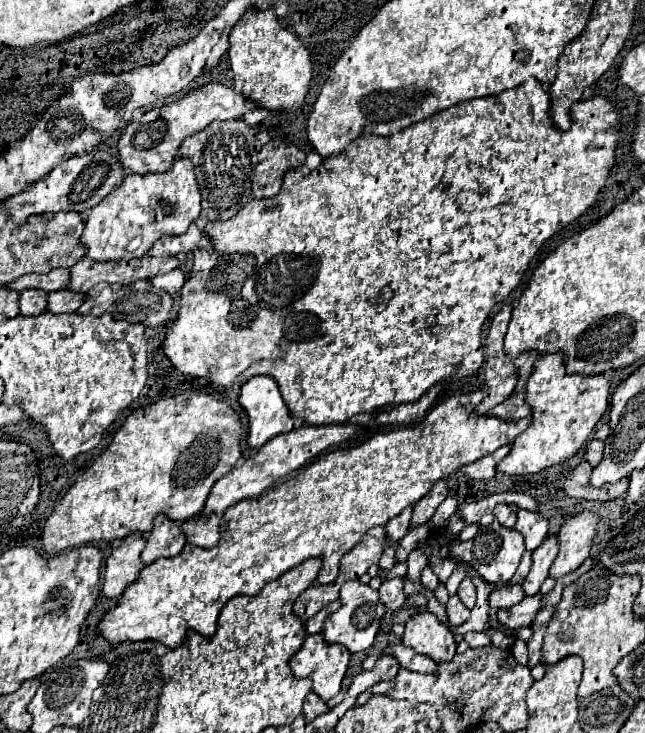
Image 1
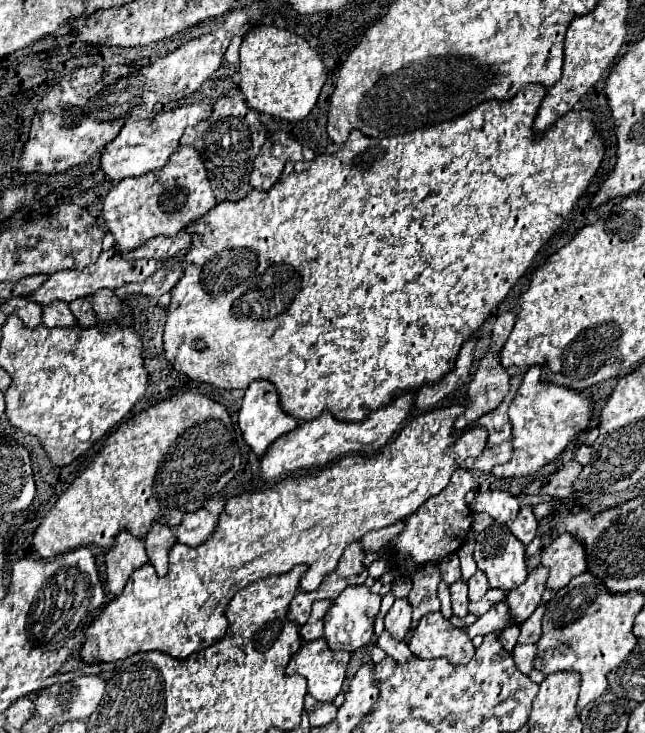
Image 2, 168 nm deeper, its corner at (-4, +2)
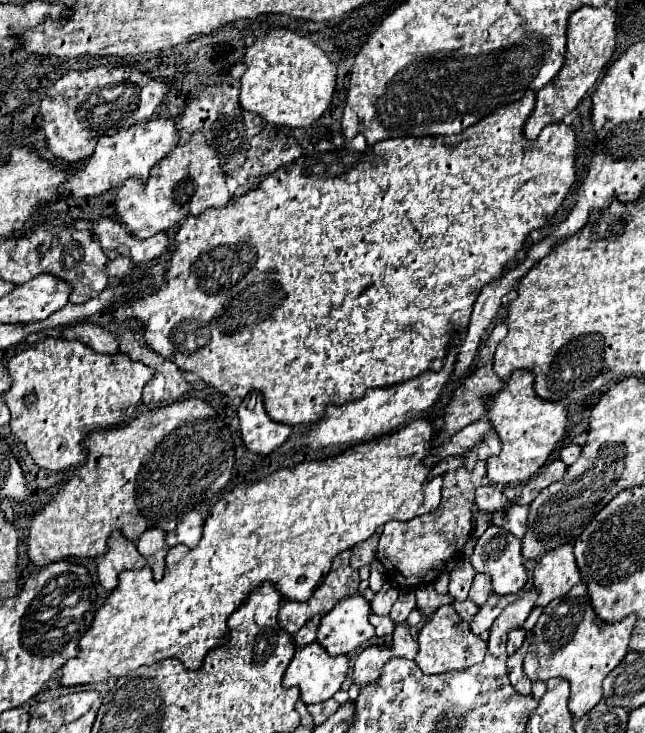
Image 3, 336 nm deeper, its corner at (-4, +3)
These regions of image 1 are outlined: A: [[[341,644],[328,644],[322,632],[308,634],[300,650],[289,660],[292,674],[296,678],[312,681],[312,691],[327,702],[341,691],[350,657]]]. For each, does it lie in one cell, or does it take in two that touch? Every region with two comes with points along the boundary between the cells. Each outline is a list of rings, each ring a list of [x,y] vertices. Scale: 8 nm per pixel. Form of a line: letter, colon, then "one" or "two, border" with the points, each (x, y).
A: one

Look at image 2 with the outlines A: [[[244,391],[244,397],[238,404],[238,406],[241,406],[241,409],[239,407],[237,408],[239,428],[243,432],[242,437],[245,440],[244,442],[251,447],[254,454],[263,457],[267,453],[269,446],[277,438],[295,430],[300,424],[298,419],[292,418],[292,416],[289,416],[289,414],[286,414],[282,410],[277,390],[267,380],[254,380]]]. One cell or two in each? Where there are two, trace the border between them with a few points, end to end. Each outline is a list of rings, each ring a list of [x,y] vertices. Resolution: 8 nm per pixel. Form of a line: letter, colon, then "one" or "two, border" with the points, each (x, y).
A: one

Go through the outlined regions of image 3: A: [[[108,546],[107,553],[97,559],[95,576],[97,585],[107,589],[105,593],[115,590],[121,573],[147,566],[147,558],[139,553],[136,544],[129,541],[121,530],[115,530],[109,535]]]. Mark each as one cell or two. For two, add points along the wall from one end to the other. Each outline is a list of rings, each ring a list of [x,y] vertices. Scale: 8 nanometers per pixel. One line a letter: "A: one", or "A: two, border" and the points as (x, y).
A: one

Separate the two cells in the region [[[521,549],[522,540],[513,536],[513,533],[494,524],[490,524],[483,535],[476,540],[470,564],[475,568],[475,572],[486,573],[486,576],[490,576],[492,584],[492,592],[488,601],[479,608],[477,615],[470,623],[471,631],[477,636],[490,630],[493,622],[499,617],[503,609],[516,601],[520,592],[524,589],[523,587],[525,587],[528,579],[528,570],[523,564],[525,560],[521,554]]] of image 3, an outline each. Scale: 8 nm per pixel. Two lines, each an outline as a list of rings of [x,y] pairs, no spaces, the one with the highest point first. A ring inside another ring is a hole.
[[[490,524],[483,535],[476,540],[470,564],[475,568],[475,572],[486,573],[486,576],[490,576],[492,592],[495,592],[496,595],[519,595],[528,579],[528,570],[523,564],[525,560],[521,549],[522,540],[502,527]]]
[[[491,592],[488,601],[479,608],[477,615],[470,623],[471,631],[479,636],[484,631],[490,630],[493,622],[499,617],[503,609],[516,601],[518,596],[518,594],[496,595],[495,592]]]

